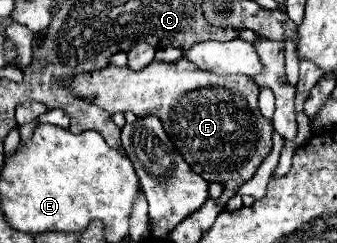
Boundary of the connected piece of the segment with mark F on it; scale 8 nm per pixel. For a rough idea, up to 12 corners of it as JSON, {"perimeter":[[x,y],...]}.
{"perimeter":[[189,60],[63,84],[109,114],[157,116],[225,202],[273,148],[249,76]]}

